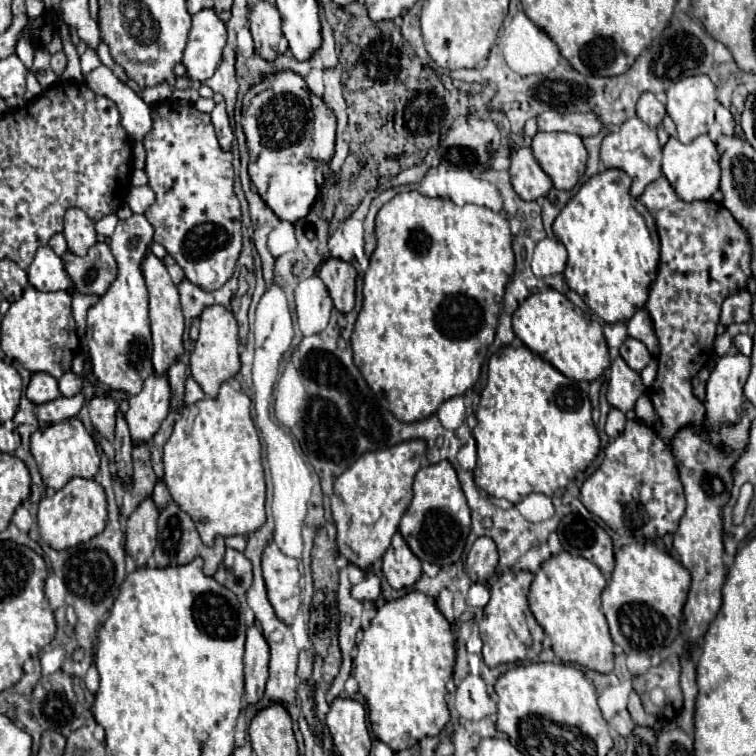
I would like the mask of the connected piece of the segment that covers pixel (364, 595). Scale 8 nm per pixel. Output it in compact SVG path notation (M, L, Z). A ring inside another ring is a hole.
M367 572L365 580L361 580L359 584L355 584L351 588L351 596L361 600L361 602L367 602L367 600L377 600L381 594L381 588L379 588L379 578L373 574L373 572Z

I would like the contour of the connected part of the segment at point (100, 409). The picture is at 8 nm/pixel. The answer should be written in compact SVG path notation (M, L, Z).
M113 394L107 396L93 396L89 400L89 416L99 434L103 434L109 442L115 436L115 418L119 410L119 400Z

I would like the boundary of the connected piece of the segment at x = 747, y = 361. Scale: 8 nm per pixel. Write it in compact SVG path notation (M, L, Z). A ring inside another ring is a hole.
M727 354L717 360L709 380L707 380L707 398L705 408L713 424L721 420L739 420L743 386L751 372L751 358L745 354Z

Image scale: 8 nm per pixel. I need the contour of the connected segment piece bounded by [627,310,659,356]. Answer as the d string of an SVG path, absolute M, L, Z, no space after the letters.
M639 310L629 322L627 322L627 328L629 328L629 336L635 338L635 340L641 340L647 344L647 350L657 356L659 352L659 346L657 346L657 336L655 336L655 328L653 328L653 322L651 322L651 316L647 310Z

